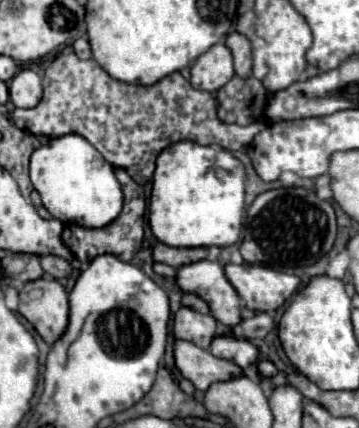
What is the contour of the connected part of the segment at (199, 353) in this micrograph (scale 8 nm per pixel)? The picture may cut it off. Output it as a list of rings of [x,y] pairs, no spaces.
[[[176,342],[174,348],[176,368],[188,378],[198,390],[208,390],[214,382],[226,382],[238,376],[244,376],[244,370],[228,360],[220,360],[210,352],[194,346],[192,342]]]

